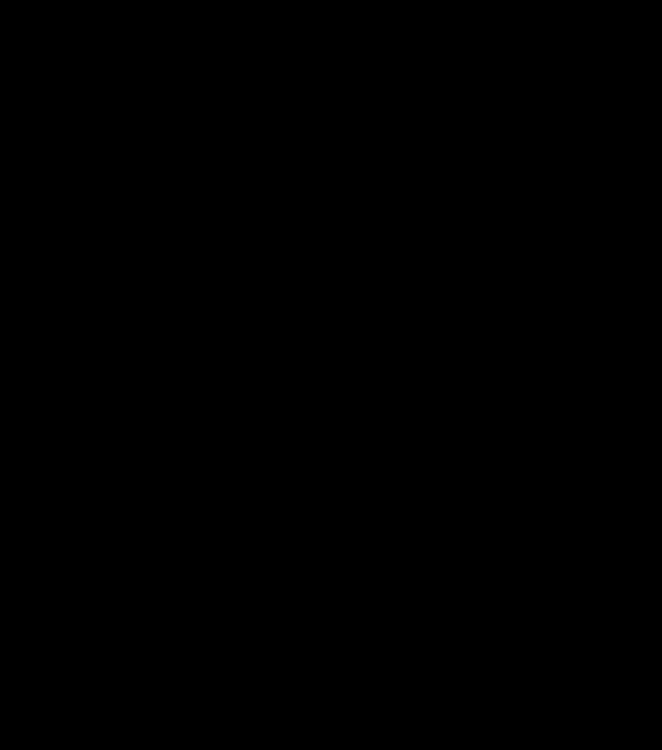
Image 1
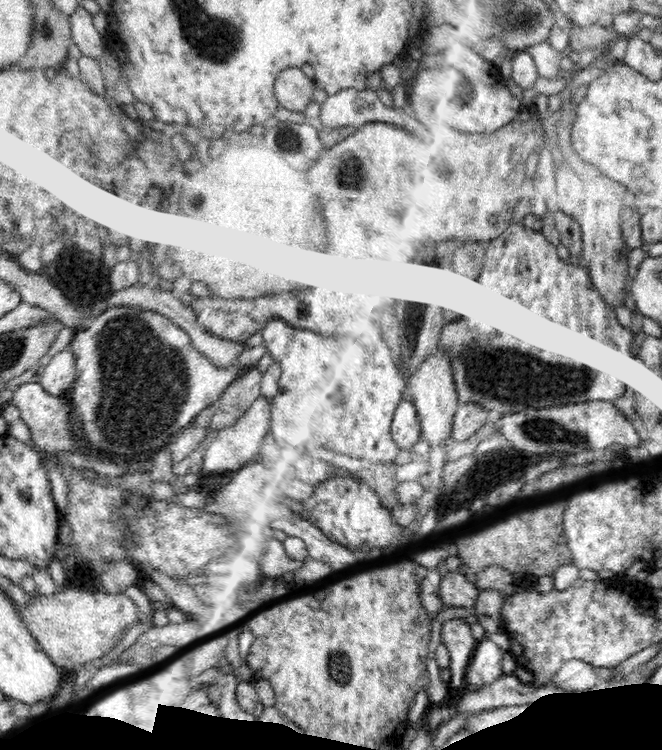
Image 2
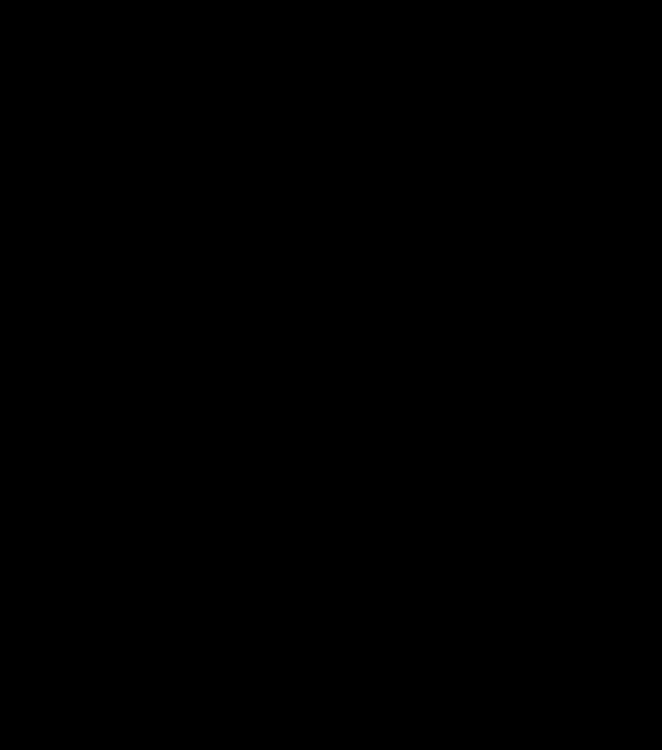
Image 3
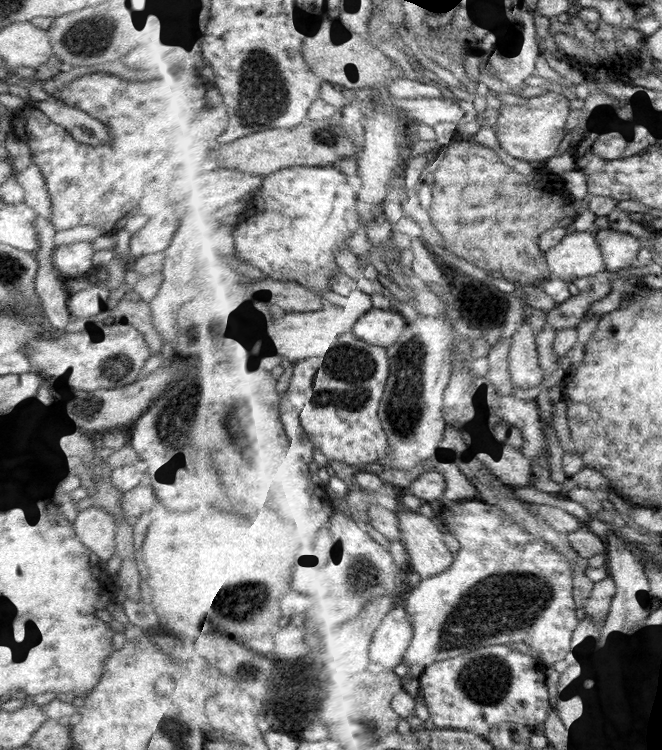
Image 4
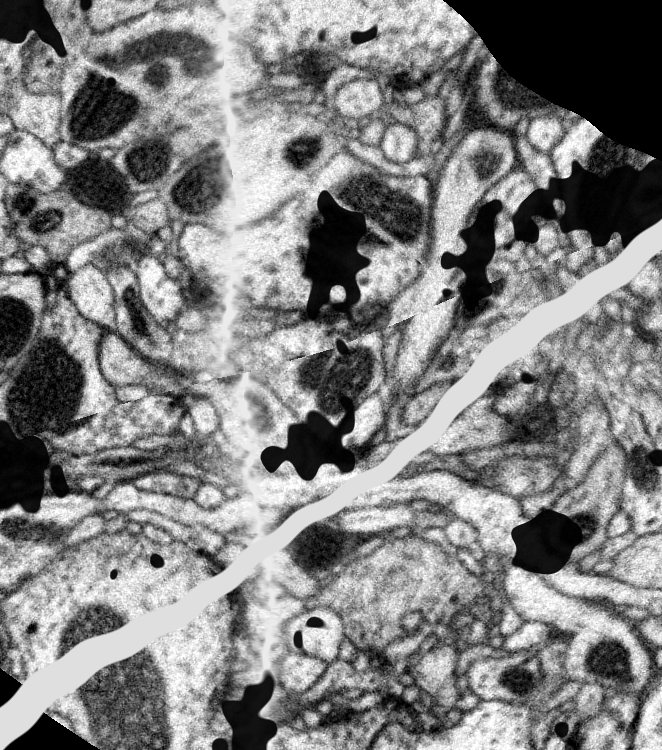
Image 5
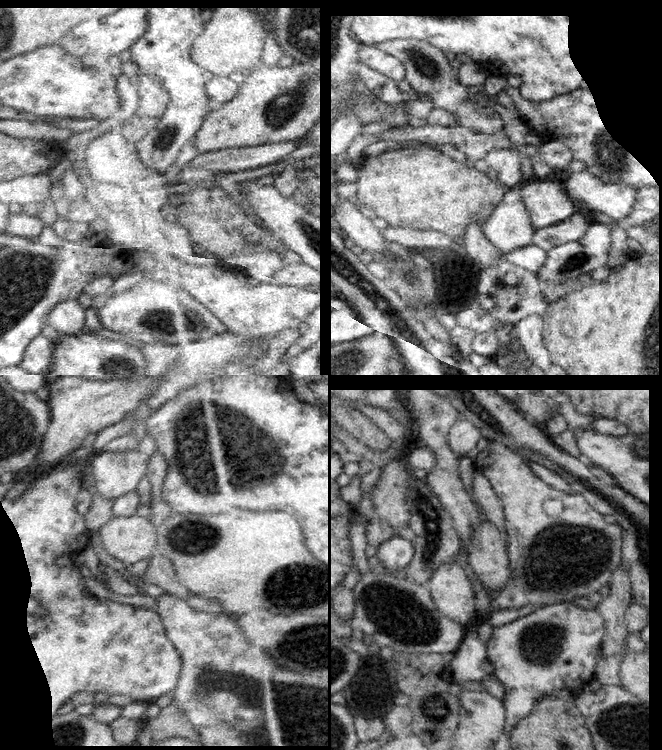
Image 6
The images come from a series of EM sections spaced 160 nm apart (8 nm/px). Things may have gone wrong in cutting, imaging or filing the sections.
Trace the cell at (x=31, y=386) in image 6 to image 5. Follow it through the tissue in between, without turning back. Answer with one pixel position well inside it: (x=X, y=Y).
(x=544, y=131)

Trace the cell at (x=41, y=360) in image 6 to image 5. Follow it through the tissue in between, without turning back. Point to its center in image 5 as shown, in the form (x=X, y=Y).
(x=539, y=165)

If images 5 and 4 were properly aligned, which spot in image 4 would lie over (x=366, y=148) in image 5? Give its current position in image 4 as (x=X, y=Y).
(x=138, y=501)

